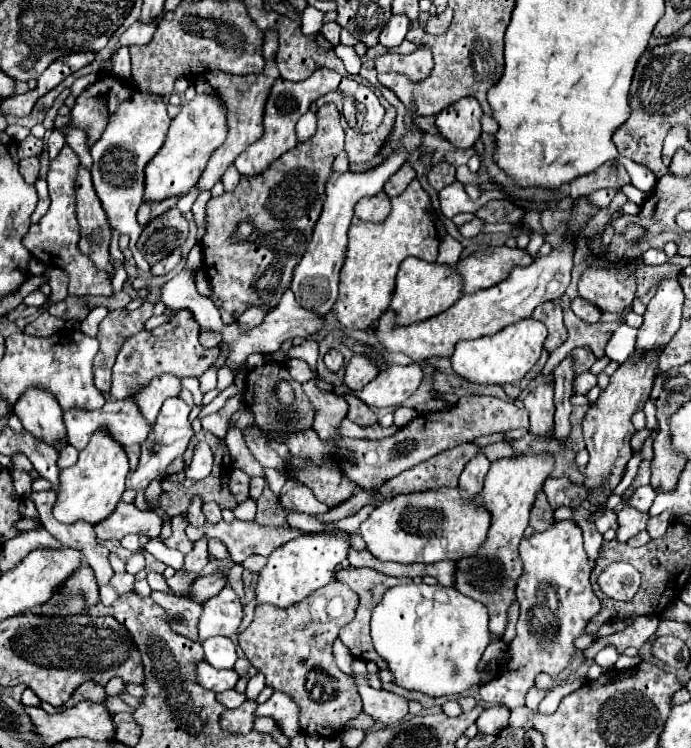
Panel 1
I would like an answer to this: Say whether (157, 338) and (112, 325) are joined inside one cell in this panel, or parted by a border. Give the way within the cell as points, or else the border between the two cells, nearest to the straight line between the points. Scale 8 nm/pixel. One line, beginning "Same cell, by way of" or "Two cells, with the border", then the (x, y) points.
Two cells, with the border (109, 391), (112, 369), (120, 349), (130, 337), (136, 336), (140, 331), (144, 330)

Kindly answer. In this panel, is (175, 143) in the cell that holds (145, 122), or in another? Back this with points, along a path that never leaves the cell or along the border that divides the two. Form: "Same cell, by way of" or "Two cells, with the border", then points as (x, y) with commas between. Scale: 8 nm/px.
Two cells, with the border (143, 202), (144, 169), (156, 156), (156, 153), (159, 153), (160, 147), (166, 142), (171, 120)

